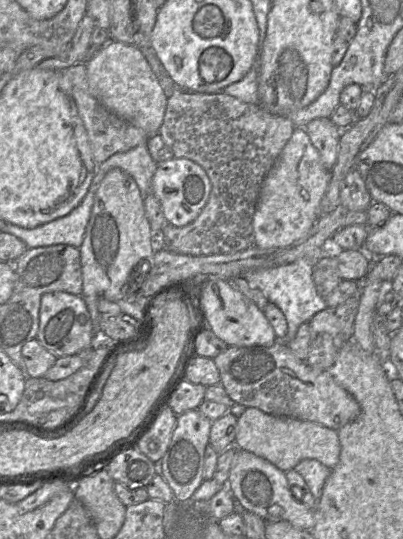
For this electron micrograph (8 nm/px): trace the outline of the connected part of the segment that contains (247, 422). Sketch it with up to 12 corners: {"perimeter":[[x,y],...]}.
{"perimeter":[[247,407],[235,445],[283,472],[304,459],[332,469],[336,429]]}

